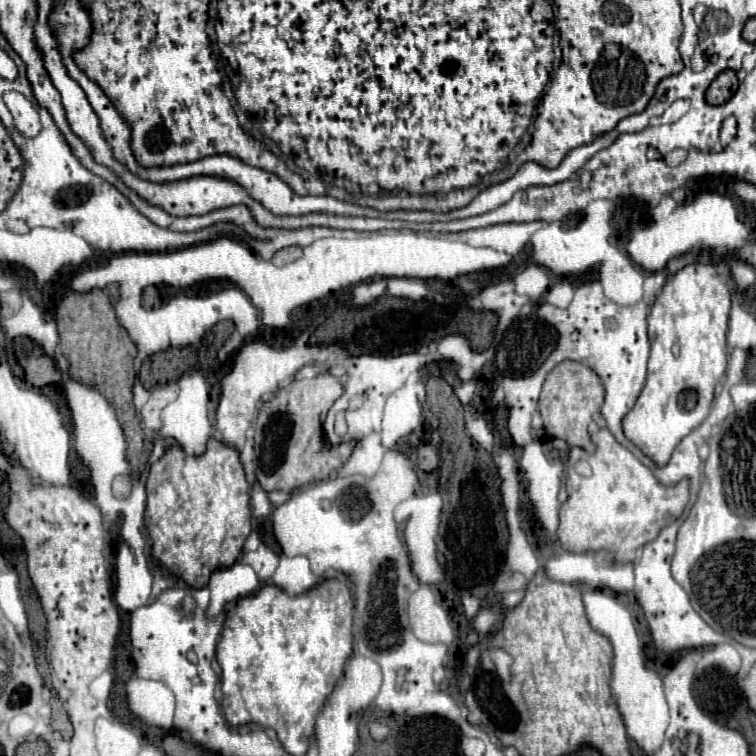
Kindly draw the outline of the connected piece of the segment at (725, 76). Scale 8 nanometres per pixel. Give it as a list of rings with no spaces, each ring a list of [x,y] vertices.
[[[724,70],[722,74],[716,76],[716,80],[708,86],[706,90],[706,102],[708,104],[724,104],[726,100],[730,100],[734,96],[734,92],[738,90],[738,78],[734,70]]]

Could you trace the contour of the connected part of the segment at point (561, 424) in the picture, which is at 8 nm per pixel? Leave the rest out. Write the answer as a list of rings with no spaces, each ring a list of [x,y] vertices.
[[[564,360],[548,372],[546,382],[542,386],[538,410],[542,412],[544,430],[548,434],[562,438],[568,446],[580,446],[580,448],[592,452],[594,444],[590,440],[588,426],[590,426],[594,414],[600,410],[602,402],[604,402],[604,386],[602,386],[600,378],[588,366],[584,366],[580,362]]]

